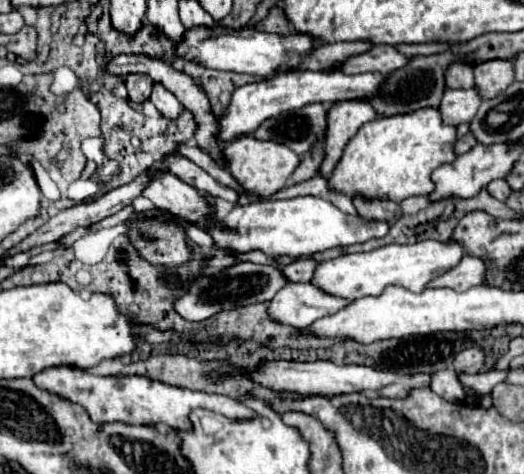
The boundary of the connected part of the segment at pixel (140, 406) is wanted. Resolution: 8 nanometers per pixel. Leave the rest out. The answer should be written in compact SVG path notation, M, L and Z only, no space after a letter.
M49 367L43 369L41 373L37 373L33 377L33 383L39 389L45 389L65 401L77 403L81 405L89 417L95 423L129 423L129 425L157 425L157 423L165 423L169 427L181 429L181 431L191 431L193 425L189 421L189 413L193 409L211 409L215 413L221 413L229 419L253 419L257 417L253 409L249 409L245 403L227 397L227 395L219 395L219 393L203 393L203 391L191 391L185 387L175 387L145 375L93 375L85 369L79 367Z

